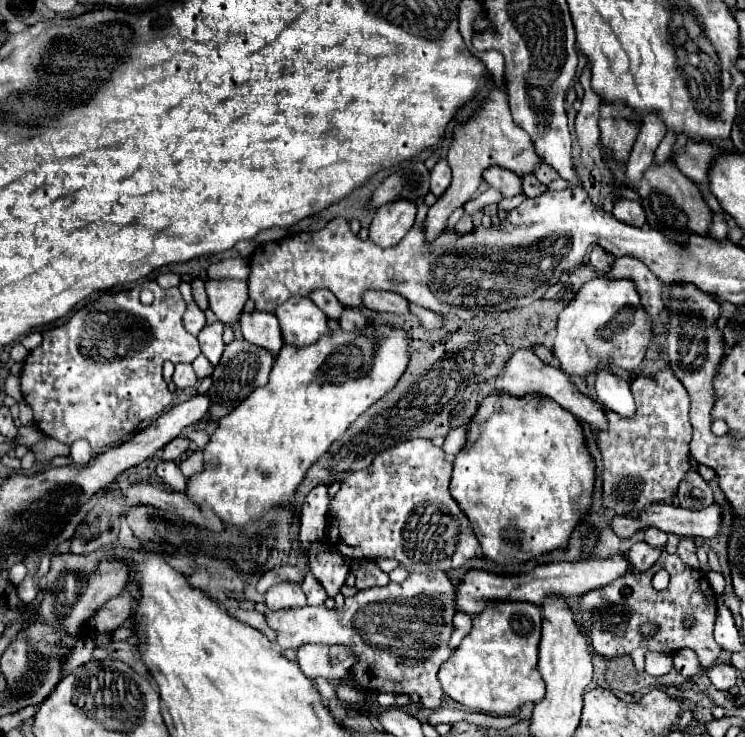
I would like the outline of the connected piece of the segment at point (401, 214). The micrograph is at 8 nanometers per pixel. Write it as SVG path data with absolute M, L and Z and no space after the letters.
M392 202L388 206L382 206L380 210L376 210L370 224L370 240L380 248L392 248L414 226L414 218L414 202Z

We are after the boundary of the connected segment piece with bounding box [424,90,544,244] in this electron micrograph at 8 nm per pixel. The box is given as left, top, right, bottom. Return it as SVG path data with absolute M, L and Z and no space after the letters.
M492 90L490 96L486 98L484 106L480 108L480 112L474 118L470 118L466 124L456 126L456 130L454 130L454 142L448 150L448 164L452 168L452 184L438 198L438 202L428 210L428 216L424 222L426 242L428 244L434 242L446 230L450 214L456 208L462 208L472 198L472 194L478 190L478 186L482 182L482 172L488 166L502 166L506 170L512 170L518 176L526 176L526 174L534 174L534 170L542 162L544 160L536 154L532 138L528 134L524 134L524 130L520 130L512 122L506 92Z

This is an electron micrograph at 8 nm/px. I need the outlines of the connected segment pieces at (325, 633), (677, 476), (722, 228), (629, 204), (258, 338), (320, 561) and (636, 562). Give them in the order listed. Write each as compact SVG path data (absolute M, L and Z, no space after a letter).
M444 572L430 574L410 574L404 584L390 582L382 588L360 590L352 598L346 598L342 608L326 608L326 606L302 606L292 610L266 612L268 624L278 632L278 646L300 648L302 644L322 644L322 646L348 646L354 652L354 666L350 668L352 682L366 694L412 694L416 692L428 710L438 710L444 698L444 690L436 678L438 668L452 654L450 636L452 636L452 618L456 614L456 584Z
M670 368L658 372L652 378L636 378L630 384L630 390L636 400L636 418L620 418L606 410L610 426L604 432L598 432L598 446L604 458L604 506L616 512L626 510L644 510L648 502L670 502L672 496L678 492L678 484L682 478L692 470L690 462L690 440L692 440L692 426L688 422L688 392L684 390L682 382L672 374Z
M716 214L714 224L712 224L712 230L710 230L710 236L712 236L714 240L726 240L726 238L728 238L728 224L726 224L724 220L726 220L724 216Z
M620 200L614 204L614 210L612 214L628 224L628 226L634 226L634 228L644 228L646 226L646 214L642 210L642 206L638 202L632 202L632 200Z
M242 312L240 316L240 328L244 334L244 340L266 348L272 356L278 356L280 348L284 346L284 338L280 332L278 318L268 312Z
M312 546L308 554L308 566L316 580L322 582L328 596L336 596L344 586L350 562L336 550L328 550L326 546Z
M636 542L630 552L628 558L632 558L632 570L640 572L640 570L648 570L658 558L660 558L662 550L656 546L650 546L646 542Z

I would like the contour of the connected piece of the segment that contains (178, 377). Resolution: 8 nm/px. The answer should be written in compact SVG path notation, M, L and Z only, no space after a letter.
M176 364L172 382L174 382L178 388L192 388L192 386L196 386L198 378L196 378L196 374L194 374L194 370L192 370L192 364Z

